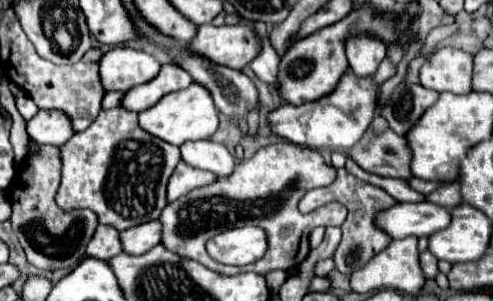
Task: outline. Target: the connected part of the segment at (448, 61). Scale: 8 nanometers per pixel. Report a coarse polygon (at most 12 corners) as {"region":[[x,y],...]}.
{"region":[[445,47],[423,63],[419,83],[469,93],[473,57]]}

